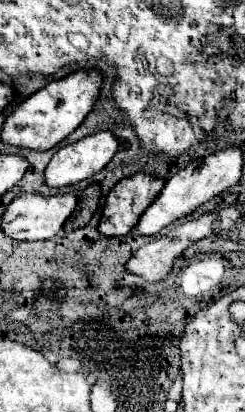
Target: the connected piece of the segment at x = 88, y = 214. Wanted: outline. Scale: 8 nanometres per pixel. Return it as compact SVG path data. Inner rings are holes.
M94 183L94 185L90 185L90 187L80 195L74 213L72 213L70 219L64 223L64 229L66 229L66 231L74 231L74 229L78 229L78 227L84 227L84 225L92 219L94 211L98 209L98 203L100 203L100 193L102 193L100 185Z

